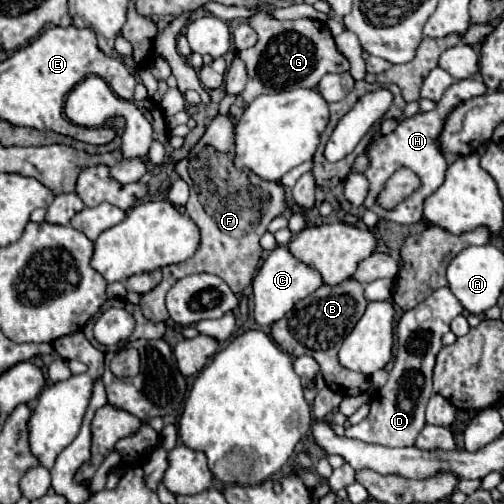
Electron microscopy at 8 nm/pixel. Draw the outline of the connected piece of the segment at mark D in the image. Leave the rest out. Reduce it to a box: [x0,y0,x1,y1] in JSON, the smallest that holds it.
[346,287,464,447]

